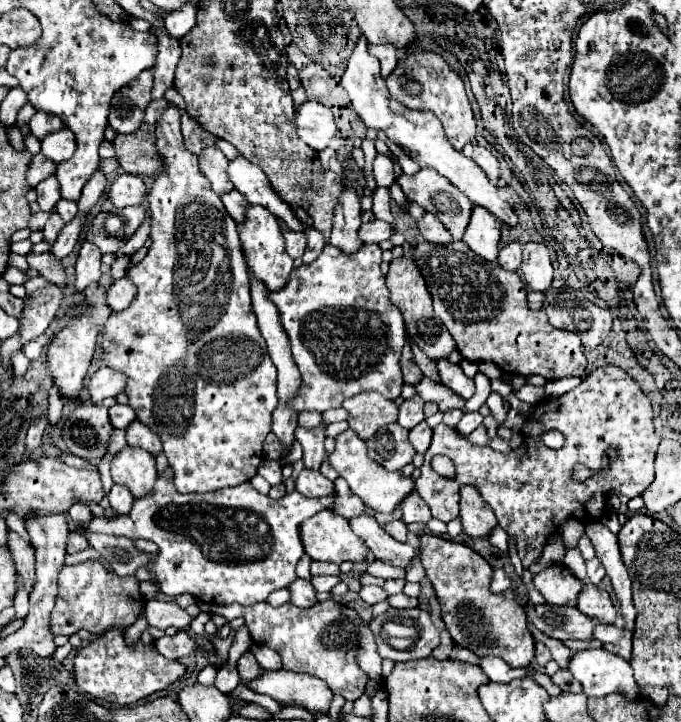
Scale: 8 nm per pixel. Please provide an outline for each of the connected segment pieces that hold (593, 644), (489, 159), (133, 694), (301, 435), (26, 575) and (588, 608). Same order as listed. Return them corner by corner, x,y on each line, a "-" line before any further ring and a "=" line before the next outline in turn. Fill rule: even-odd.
596,639
590,641
570,640
569,643
564,642
564,644
568,646
573,652
588,648
601,648
603,645
600,641
=
467,144
463,148
463,154
470,157
484,172
490,180
494,180
498,174
498,160
490,150
479,145
=
110,630
102,636
94,638
86,646
82,646
74,658
74,680
76,680
78,688
84,694
102,698
102,700
106,700
110,704
118,704
118,706
136,704
138,700
144,700
146,696
168,688
184,672
186,672
184,664
164,658
162,654
156,652
154,646
146,648
140,642
134,648
126,646
120,630
=
322,420
320,426
316,428
302,428
298,426
294,436
296,440
302,444
302,450
304,450
304,466
306,468
312,468
312,470
318,470
322,460
326,458
326,452
324,452
324,440
326,440
326,426
328,422
=
8,530
8,550
14,558
18,574
22,576
24,588
30,592
32,584
34,584
34,578
36,578
34,576
34,548
26,540
22,540
22,536
=
582,582
582,594
578,594
578,606
576,608
582,614
588,614
602,624
614,624
616,622
616,608
612,604
610,594
598,586
590,586
590,582

